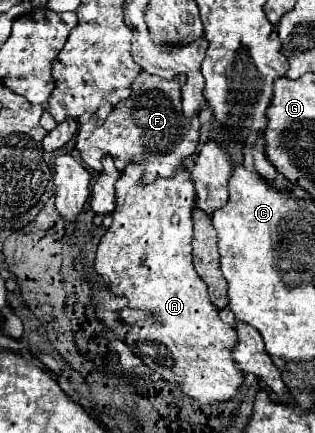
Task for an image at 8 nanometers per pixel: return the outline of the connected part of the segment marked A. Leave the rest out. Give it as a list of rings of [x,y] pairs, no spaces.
[[[129,162],[115,188],[117,206],[113,212],[113,224],[97,246],[93,268],[111,286],[115,294],[125,294],[127,298],[127,306],[121,310],[121,318],[131,324],[131,330],[127,334],[127,346],[151,370],[159,372],[167,382],[179,384],[185,394],[193,396],[201,404],[233,398],[243,382],[243,372],[231,356],[231,348],[237,342],[237,334],[233,326],[219,320],[217,308],[207,296],[207,286],[197,276],[191,262],[191,212],[195,206],[191,170],[183,166],[181,170],[177,170],[177,174],[173,174],[173,178],[157,178],[155,182],[145,184],[141,162]]]

